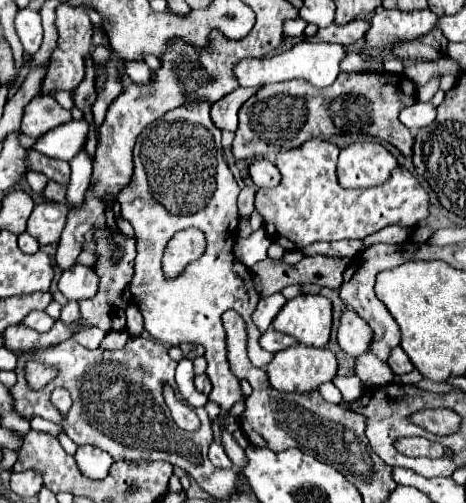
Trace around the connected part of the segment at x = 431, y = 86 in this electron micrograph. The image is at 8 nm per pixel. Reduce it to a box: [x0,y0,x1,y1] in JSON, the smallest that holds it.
[417,77,439,102]

